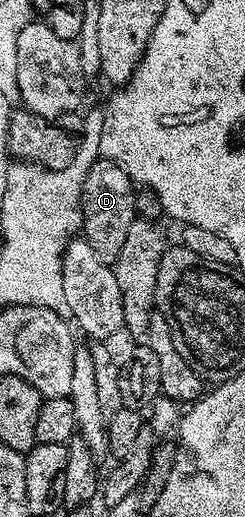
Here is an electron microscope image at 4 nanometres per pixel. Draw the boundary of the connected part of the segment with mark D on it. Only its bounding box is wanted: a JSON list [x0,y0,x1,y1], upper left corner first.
[81,157,138,262]

